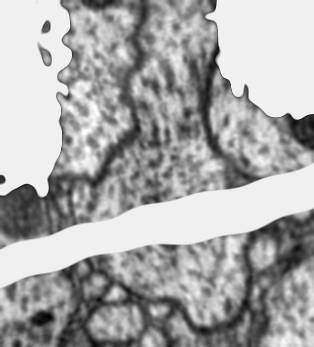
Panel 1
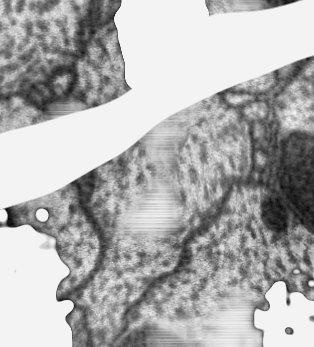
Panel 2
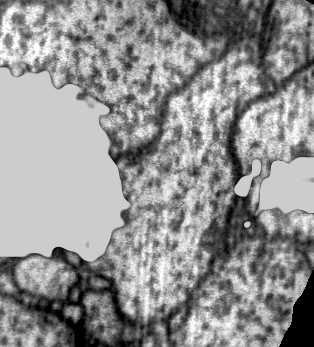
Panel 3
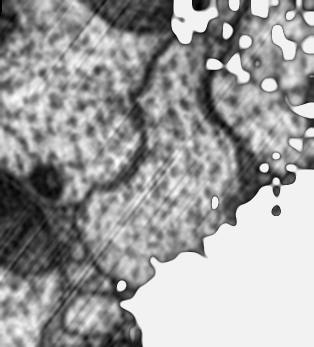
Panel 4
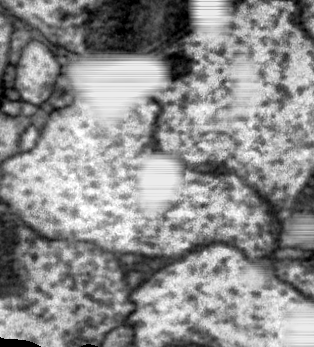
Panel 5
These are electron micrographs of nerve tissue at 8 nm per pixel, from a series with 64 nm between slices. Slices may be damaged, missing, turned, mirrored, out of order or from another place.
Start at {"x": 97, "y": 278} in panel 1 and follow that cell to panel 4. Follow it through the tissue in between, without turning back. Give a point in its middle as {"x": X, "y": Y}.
{"x": 77, "y": 274}

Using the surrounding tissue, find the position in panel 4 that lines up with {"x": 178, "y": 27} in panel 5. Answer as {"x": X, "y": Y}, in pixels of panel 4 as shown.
{"x": 10, "y": 189}

